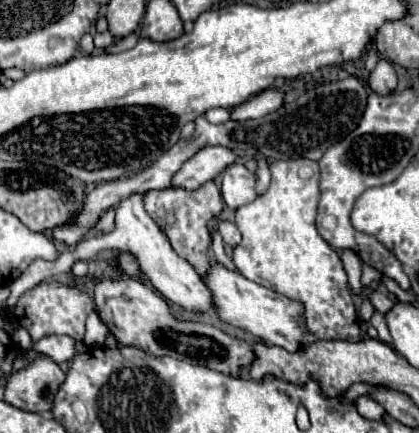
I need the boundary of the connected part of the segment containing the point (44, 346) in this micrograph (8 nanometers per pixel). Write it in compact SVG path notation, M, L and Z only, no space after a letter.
M69 335L43 337L41 341L31 345L31 351L39 353L39 355L49 355L57 363L71 361L73 355L75 355L75 339L69 337Z

